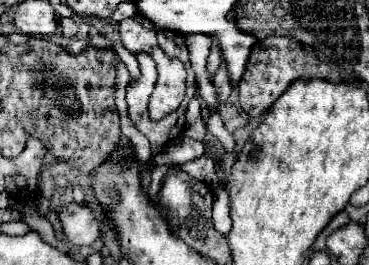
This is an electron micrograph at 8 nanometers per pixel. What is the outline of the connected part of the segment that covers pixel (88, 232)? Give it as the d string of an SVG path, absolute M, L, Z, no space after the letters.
M63 204L57 208L63 236L73 246L91 246L99 238L101 222L95 220L87 206Z

